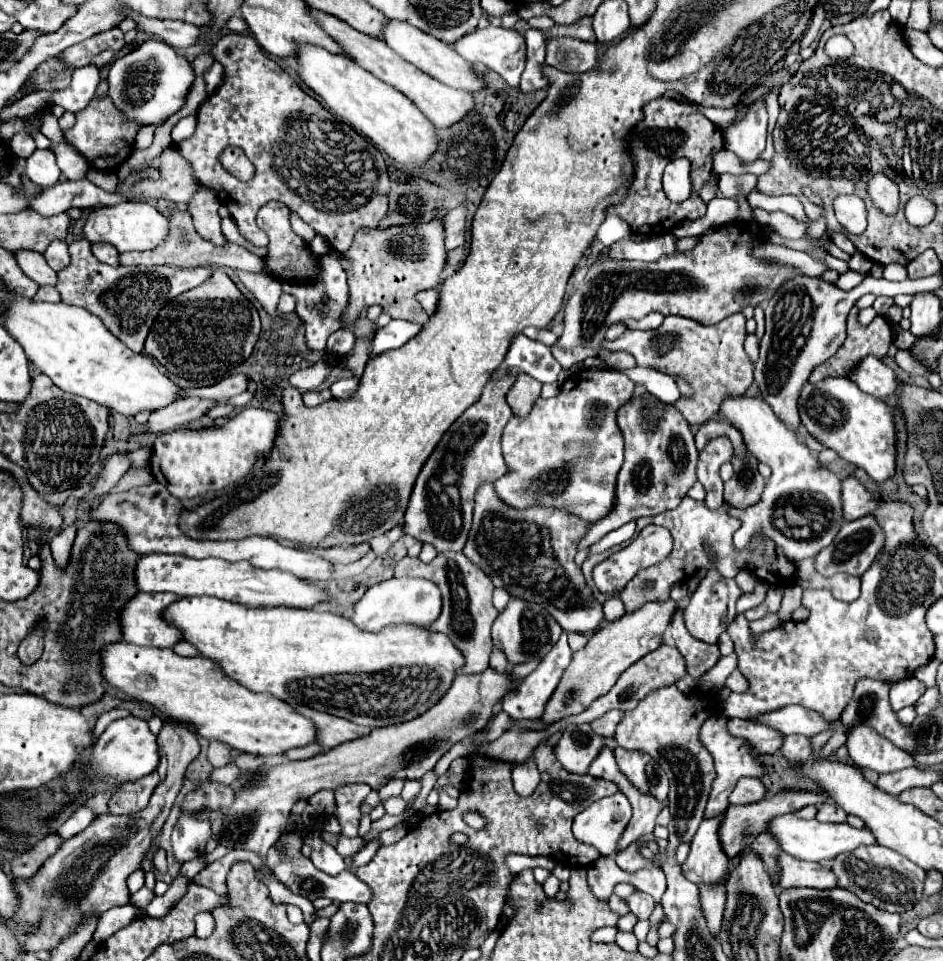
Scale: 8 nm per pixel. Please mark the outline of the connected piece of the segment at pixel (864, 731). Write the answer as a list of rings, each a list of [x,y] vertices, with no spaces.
[[[857,724],[847,730],[847,750],[855,764],[871,768],[879,774],[895,772],[915,766],[915,760],[905,750],[897,748],[891,740],[877,734],[871,726]]]

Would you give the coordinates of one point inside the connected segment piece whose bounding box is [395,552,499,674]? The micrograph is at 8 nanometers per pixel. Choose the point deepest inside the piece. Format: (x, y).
(468, 612)

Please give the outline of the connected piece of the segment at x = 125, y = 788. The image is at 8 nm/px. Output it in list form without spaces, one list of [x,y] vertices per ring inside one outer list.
[[[151,772],[143,778],[133,780],[133,782],[121,784],[109,800],[109,812],[111,814],[141,812],[147,806],[149,798],[151,798],[151,792],[155,790],[157,784],[159,784],[159,774],[157,772]]]

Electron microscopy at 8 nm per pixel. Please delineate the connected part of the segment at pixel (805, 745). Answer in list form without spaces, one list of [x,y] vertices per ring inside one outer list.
[[[789,736],[789,738],[785,738],[781,754],[793,764],[801,764],[811,756],[809,740],[807,738],[799,738],[799,736]]]

